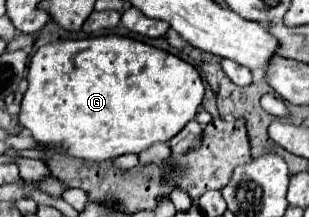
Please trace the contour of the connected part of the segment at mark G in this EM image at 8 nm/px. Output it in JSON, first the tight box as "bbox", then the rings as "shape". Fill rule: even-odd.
{"bbox":[19,34,203,162],"shape":[[[117,34],[57,40],[41,46],[31,58],[27,82],[19,124],[27,128],[37,142],[45,146],[63,146],[71,156],[89,162],[105,162],[131,152],[139,154],[155,142],[171,140],[195,118],[203,100],[203,82],[191,64],[165,50]]]}

